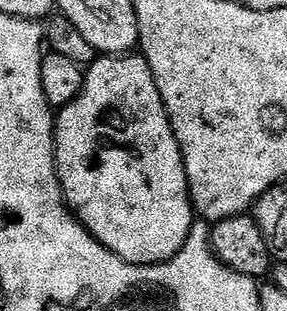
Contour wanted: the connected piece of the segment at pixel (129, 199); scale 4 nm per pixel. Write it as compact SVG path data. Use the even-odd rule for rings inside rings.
M141 53L98 56L90 63L78 98L57 111L54 159L66 205L104 248L137 266L157 266L182 251L196 220L196 207L190 202L182 149L172 132L152 68Z

